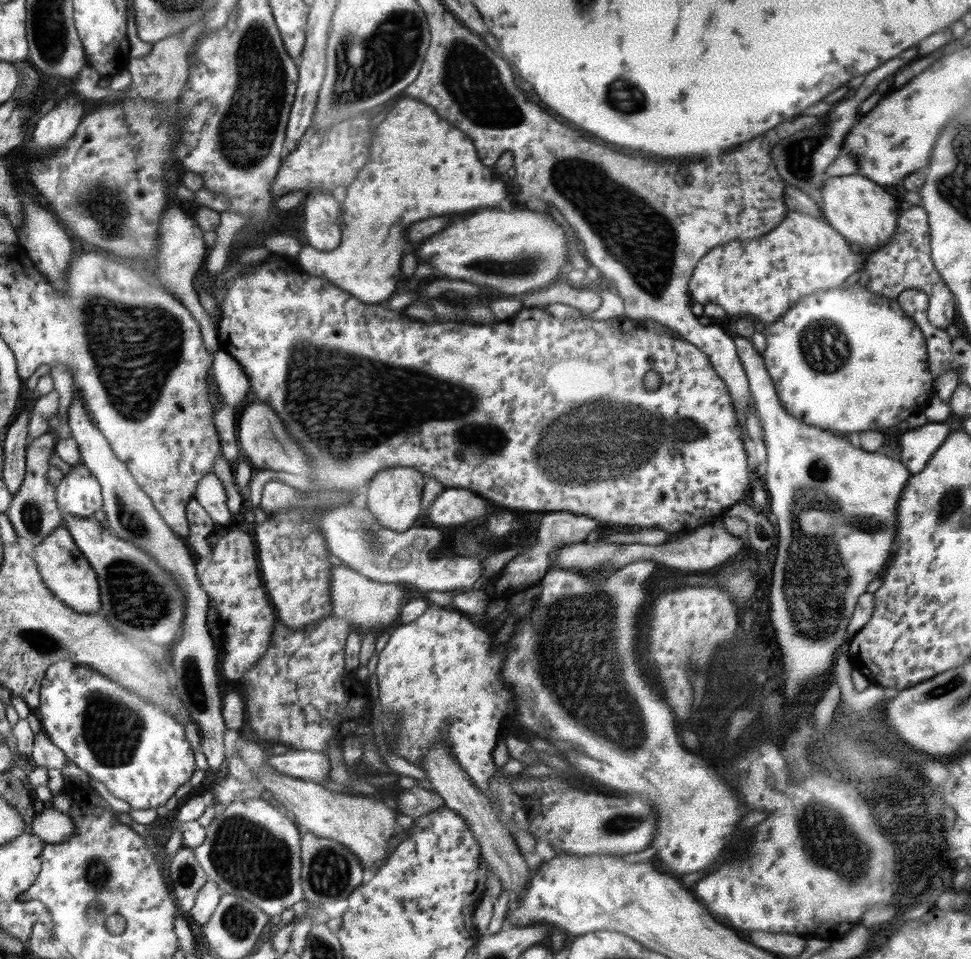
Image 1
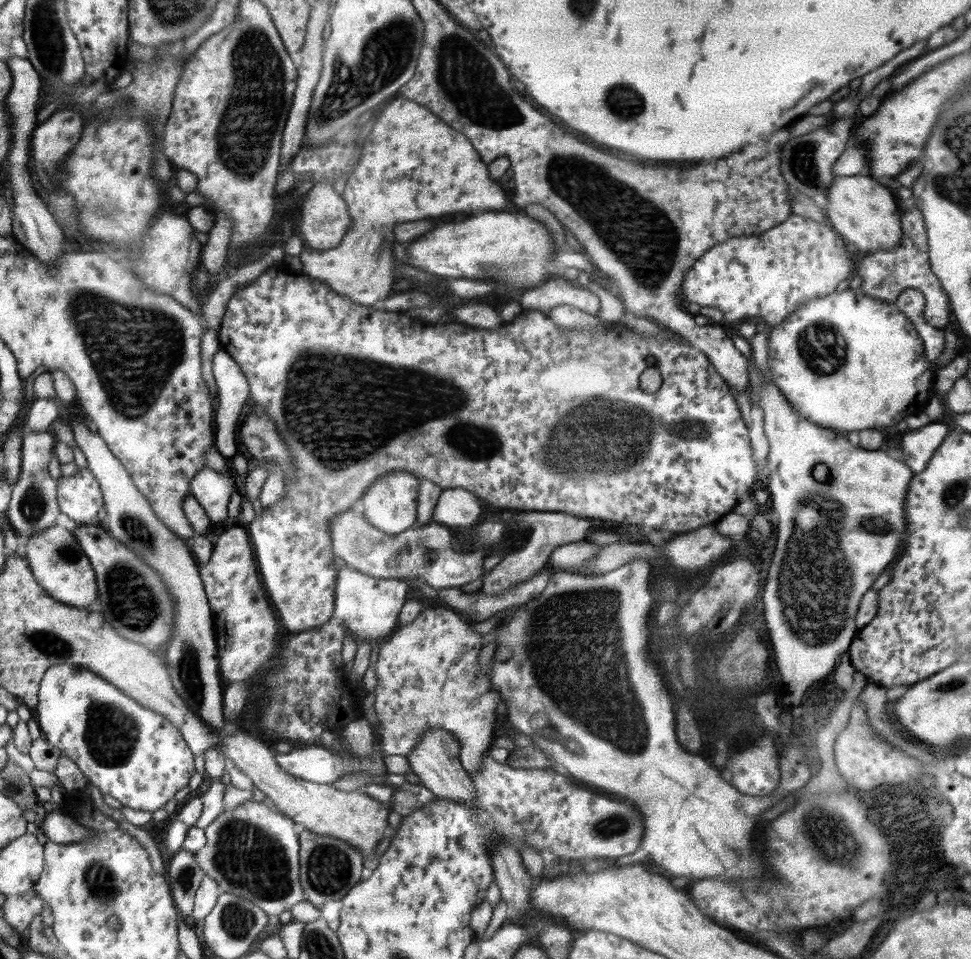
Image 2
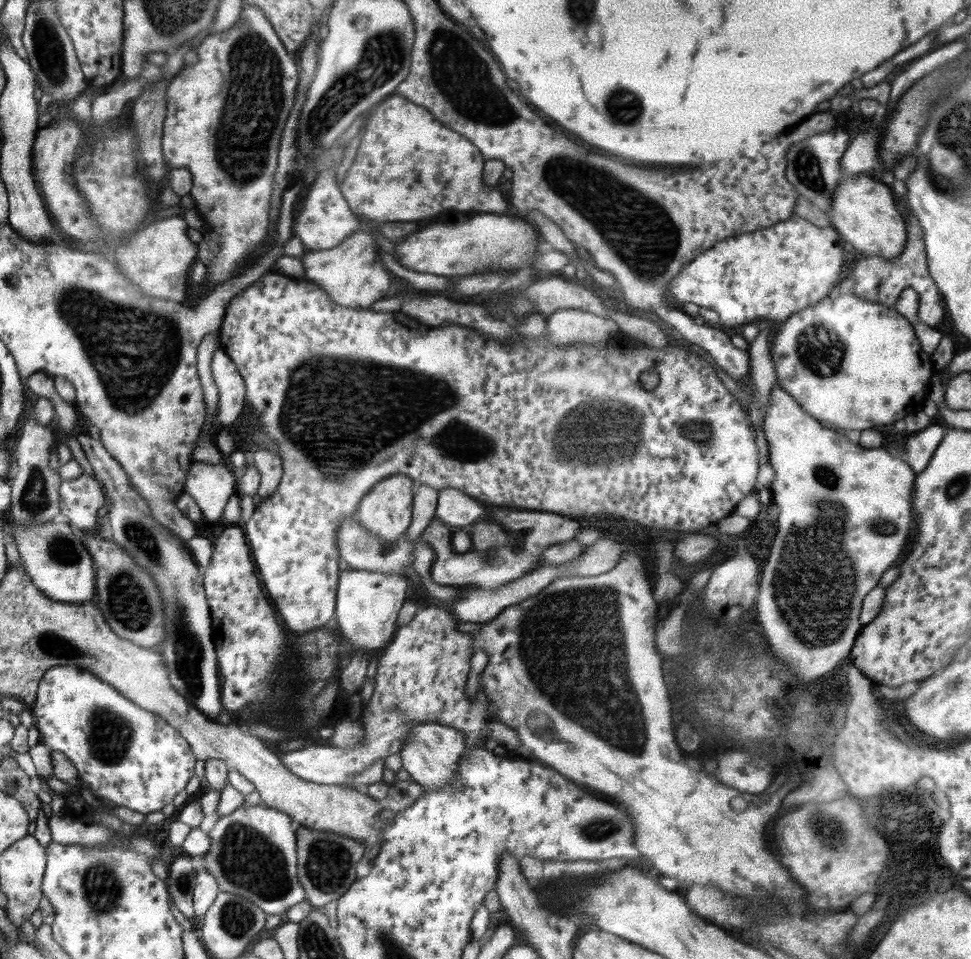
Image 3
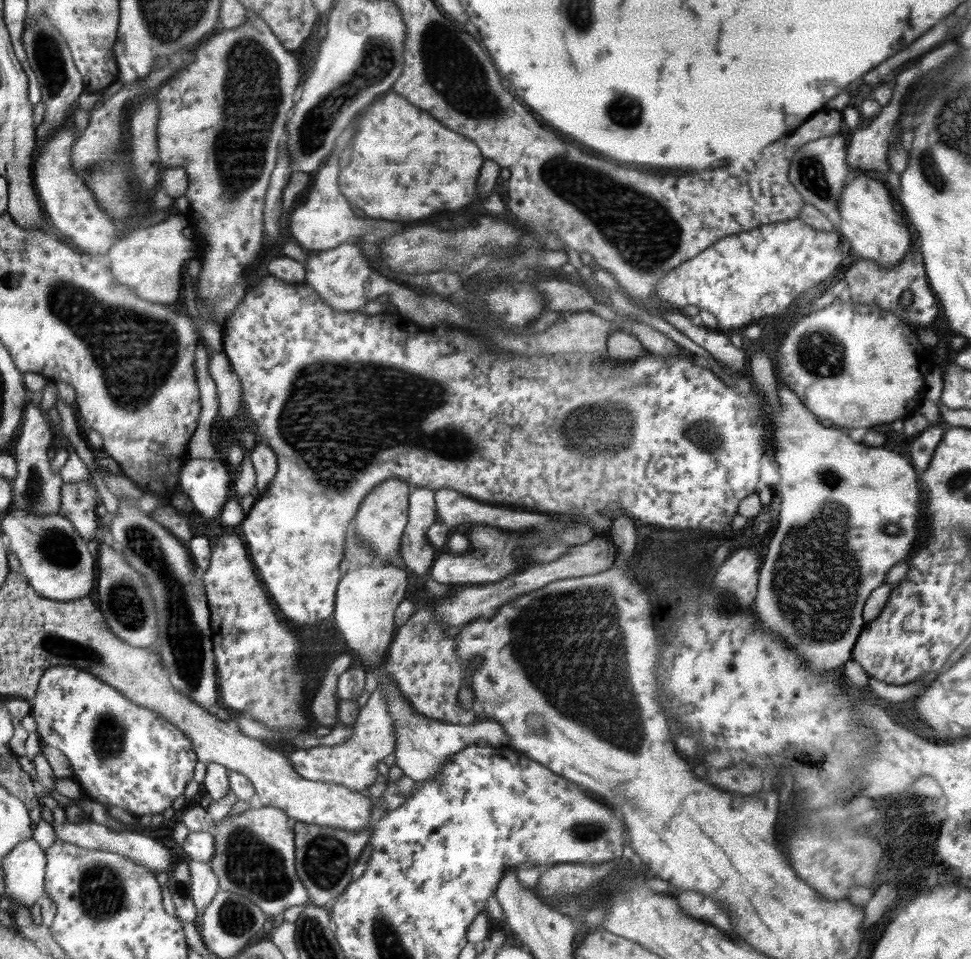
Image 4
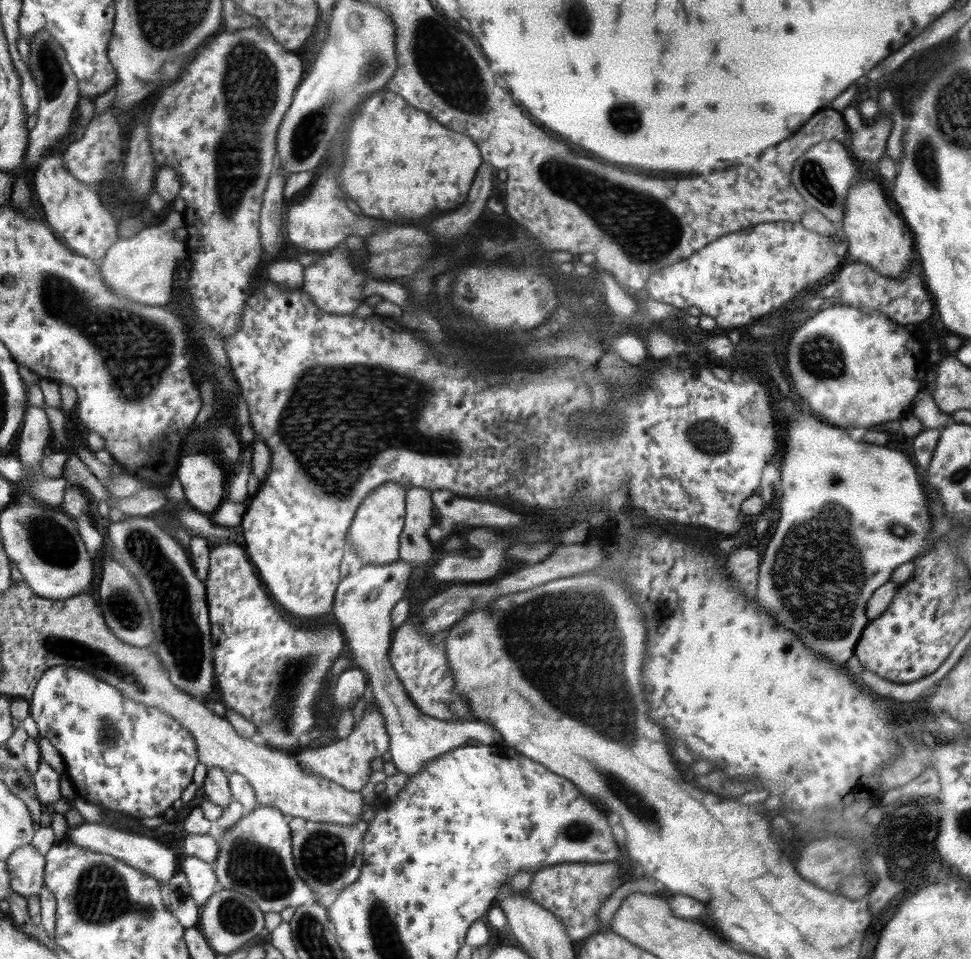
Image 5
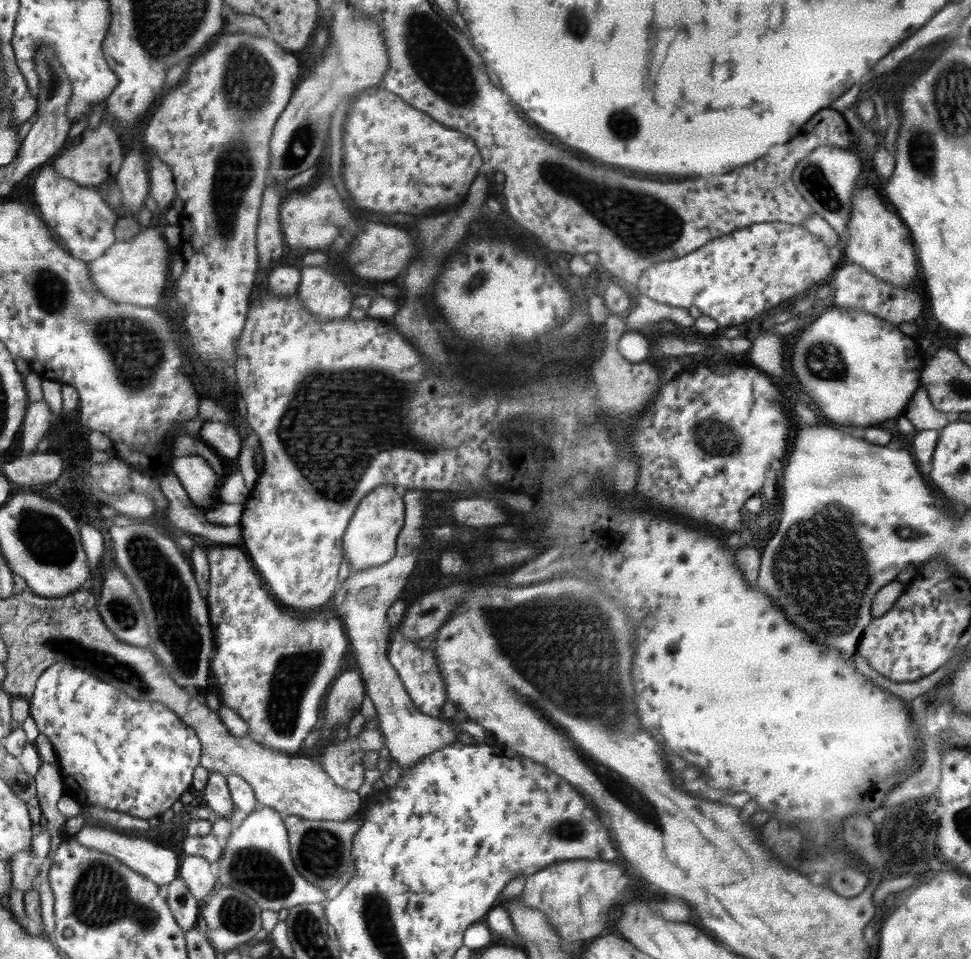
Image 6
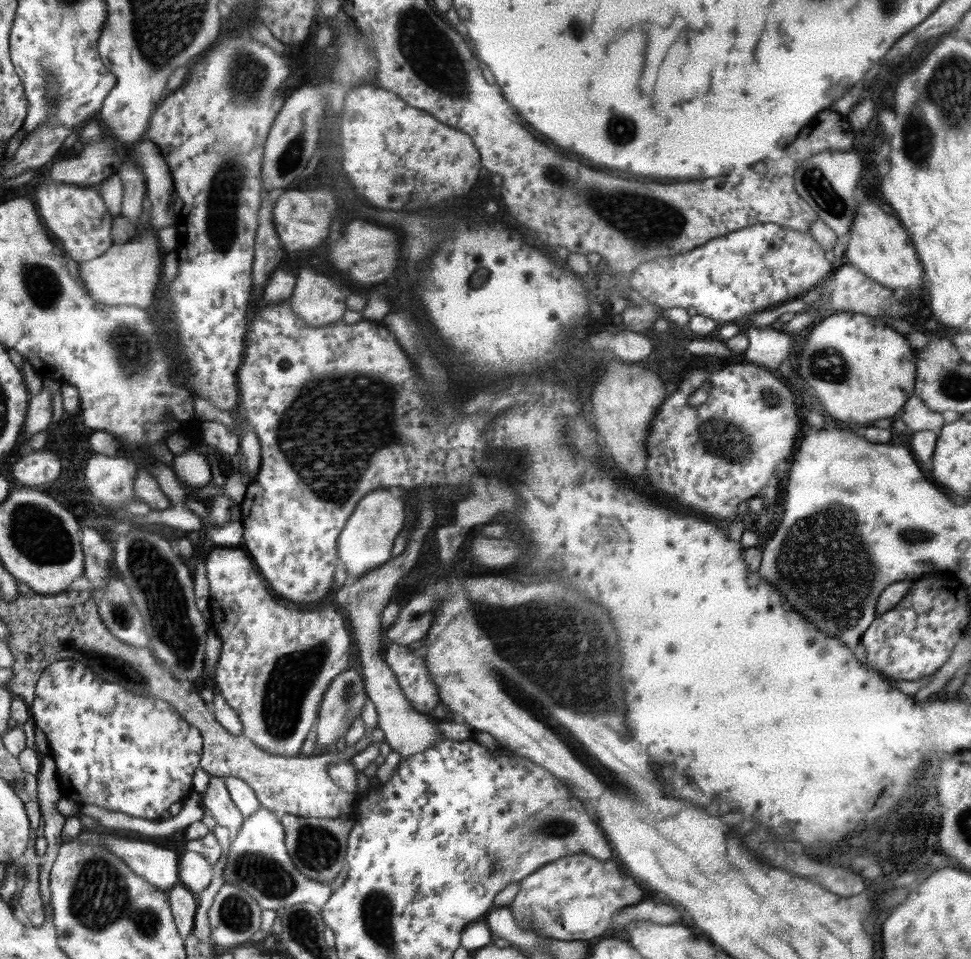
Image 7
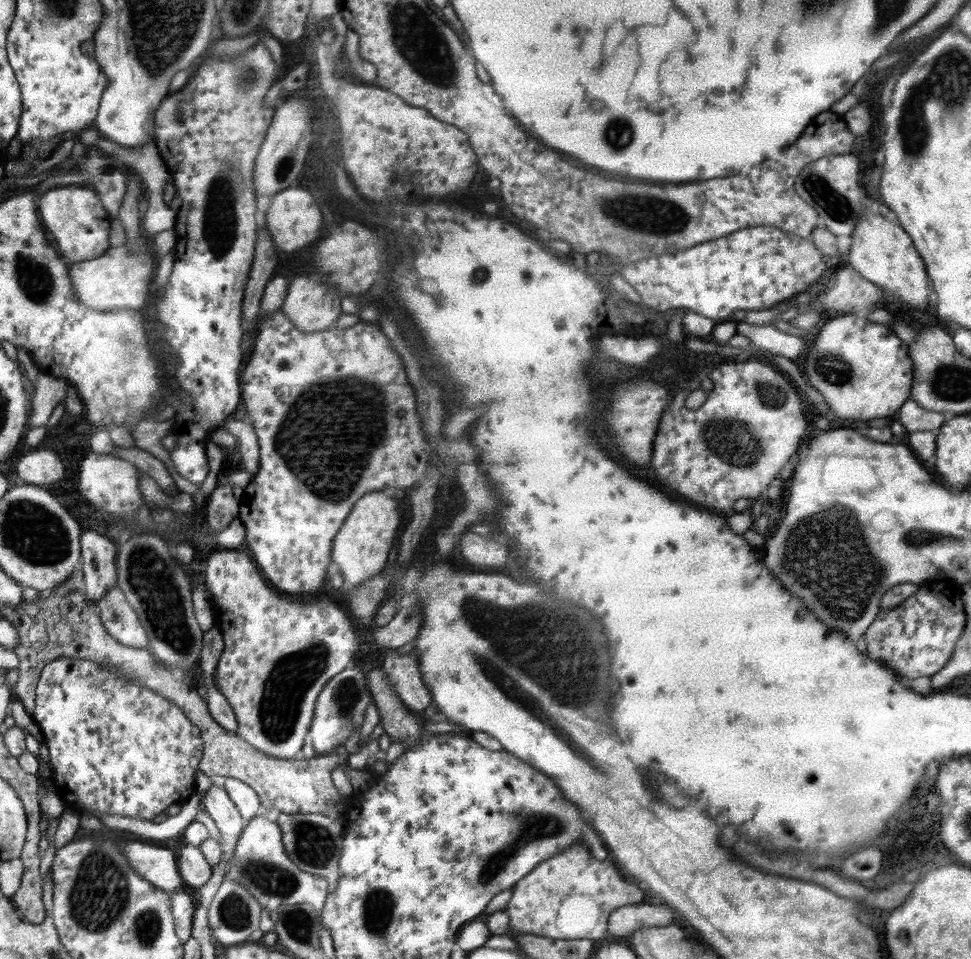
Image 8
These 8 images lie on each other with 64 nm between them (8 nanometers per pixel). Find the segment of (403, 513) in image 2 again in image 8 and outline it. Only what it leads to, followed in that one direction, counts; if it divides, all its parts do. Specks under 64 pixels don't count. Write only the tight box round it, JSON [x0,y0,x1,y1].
[332,491,402,588]

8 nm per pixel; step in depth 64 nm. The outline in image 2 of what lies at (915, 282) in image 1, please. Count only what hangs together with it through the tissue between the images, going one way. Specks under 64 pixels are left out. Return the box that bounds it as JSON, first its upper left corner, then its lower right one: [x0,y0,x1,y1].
[856,207,952,329]

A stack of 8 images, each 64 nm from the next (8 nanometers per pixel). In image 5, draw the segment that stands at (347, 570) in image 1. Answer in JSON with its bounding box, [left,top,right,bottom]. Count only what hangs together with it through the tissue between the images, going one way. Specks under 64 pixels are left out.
[330,559,503,777]

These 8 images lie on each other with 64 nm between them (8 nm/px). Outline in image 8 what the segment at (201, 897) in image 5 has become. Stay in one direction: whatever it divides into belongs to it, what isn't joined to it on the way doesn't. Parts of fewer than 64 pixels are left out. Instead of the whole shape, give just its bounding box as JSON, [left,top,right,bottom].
[176,846,212,891]

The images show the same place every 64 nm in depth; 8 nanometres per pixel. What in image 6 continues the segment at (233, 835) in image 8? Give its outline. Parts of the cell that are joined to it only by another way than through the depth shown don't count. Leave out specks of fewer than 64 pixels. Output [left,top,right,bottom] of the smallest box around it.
[204,772,243,831]

